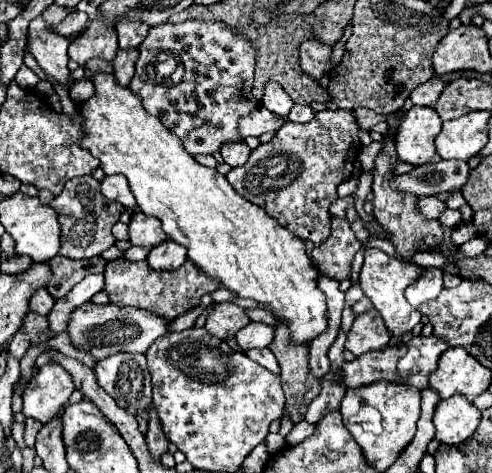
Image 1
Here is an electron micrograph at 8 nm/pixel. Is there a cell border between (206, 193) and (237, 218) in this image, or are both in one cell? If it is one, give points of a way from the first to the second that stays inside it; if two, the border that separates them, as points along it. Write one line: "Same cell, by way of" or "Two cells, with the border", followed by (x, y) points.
Same cell, by way of (223, 207)

